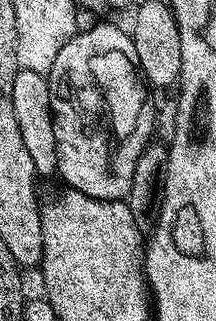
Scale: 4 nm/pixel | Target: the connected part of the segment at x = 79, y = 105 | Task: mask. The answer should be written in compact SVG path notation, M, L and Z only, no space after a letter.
M108 21L97 22L96 27L90 30L90 32L75 34L70 41L66 41L66 45L62 45L62 49L58 49L58 57L54 57L54 65L49 69L46 78L48 80L48 88L50 89L50 109L52 110L56 152L58 153L56 170L59 178L64 178L63 182L74 190L86 193L86 197L123 200L134 181L134 165L138 165L138 157L142 157L145 147L148 146L153 138L154 107L153 104L148 104L149 88L140 74L139 67L136 65L136 54L134 53L131 34L125 28L123 31L122 28L115 27L112 23L104 22Z

